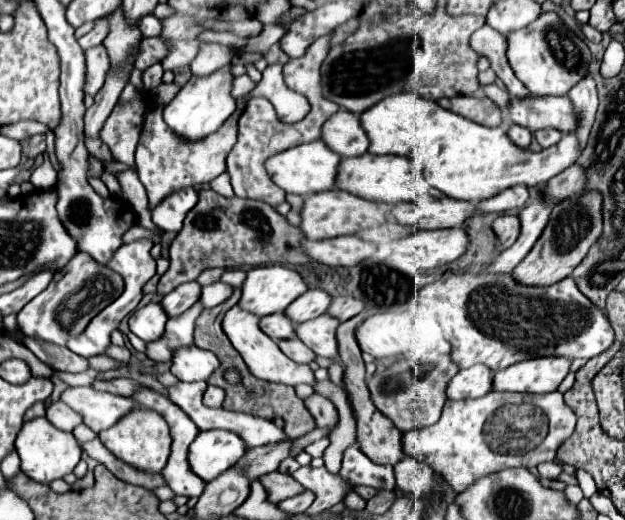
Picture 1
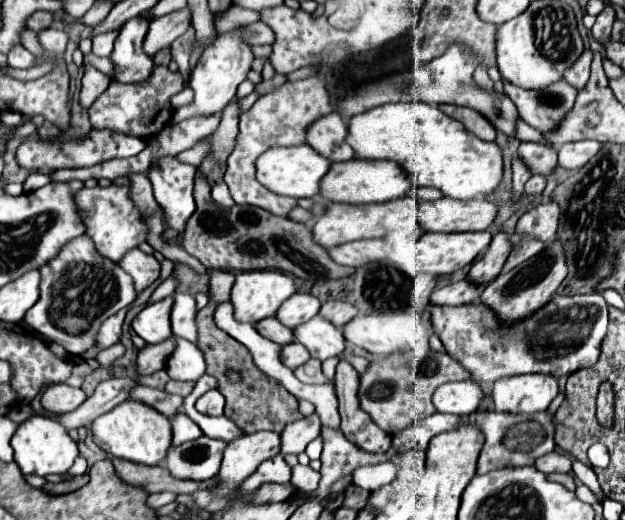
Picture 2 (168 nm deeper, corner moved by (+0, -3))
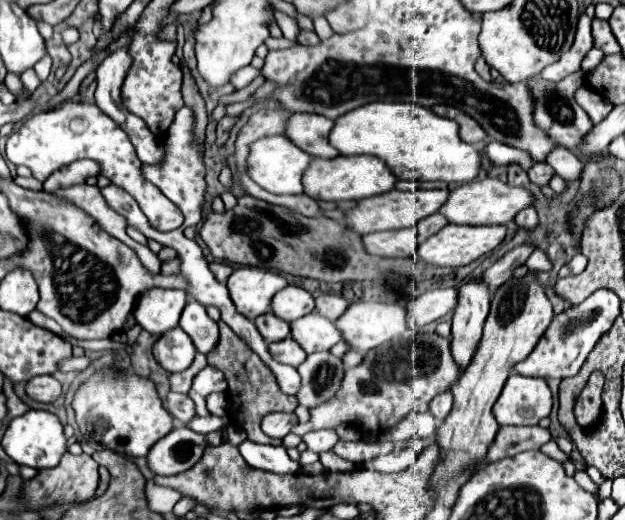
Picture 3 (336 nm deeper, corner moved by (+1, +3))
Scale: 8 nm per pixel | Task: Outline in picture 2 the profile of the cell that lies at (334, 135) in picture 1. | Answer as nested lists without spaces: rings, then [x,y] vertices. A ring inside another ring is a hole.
[[[329,113],[309,125],[305,139],[309,147],[313,147],[329,161],[349,161],[353,157],[353,149],[345,143],[345,137],[347,123],[341,119],[339,113]]]

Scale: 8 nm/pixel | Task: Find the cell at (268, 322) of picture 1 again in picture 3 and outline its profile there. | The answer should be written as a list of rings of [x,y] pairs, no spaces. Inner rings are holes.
[[[266,313],[266,315],[260,315],[256,317],[256,327],[260,331],[260,335],[268,341],[268,343],[274,343],[274,341],[280,341],[280,339],[286,339],[290,335],[290,325],[276,317],[274,313]]]

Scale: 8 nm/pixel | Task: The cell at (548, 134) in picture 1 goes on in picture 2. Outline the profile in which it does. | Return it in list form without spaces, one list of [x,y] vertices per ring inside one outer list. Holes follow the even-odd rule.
[[[521,143],[515,157],[525,163],[531,175],[551,175],[557,169],[557,151],[549,145]]]

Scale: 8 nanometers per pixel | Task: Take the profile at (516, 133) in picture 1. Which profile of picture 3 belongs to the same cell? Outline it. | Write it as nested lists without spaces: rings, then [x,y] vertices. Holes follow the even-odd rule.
[[[526,207],[524,211],[520,211],[520,213],[516,215],[516,223],[518,223],[520,227],[526,227],[526,229],[536,227],[536,223],[538,223],[536,209],[534,209],[534,207]]]

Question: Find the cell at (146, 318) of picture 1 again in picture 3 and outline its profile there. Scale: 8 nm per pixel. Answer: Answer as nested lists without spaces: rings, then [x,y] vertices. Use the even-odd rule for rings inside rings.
[[[148,289],[140,295],[134,307],[134,317],[144,331],[160,337],[178,327],[184,303],[186,293],[182,289]]]

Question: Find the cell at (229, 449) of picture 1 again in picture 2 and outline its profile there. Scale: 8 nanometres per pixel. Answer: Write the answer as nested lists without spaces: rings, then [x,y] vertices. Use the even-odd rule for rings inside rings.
[[[201,435],[197,441],[187,441],[171,447],[165,457],[165,467],[175,479],[205,481],[211,479],[221,465],[221,453],[227,443]]]

